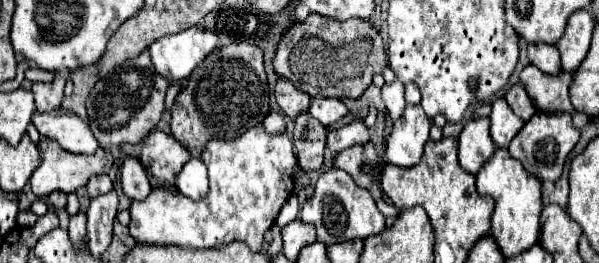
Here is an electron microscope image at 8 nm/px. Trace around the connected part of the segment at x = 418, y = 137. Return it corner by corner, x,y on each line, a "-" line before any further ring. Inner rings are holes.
405,106
403,116
393,124
391,136
385,142
385,162
393,166
413,166
423,156
423,146
429,138
431,120
421,106

